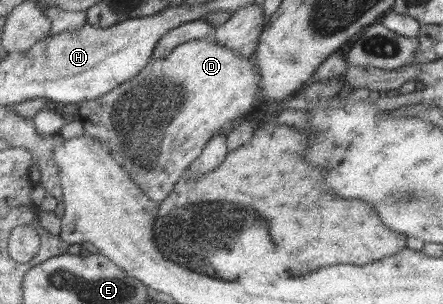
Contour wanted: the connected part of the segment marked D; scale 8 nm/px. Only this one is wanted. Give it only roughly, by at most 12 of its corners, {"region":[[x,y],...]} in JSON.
{"region":[[207,37],[79,105],[160,203],[260,76]]}

